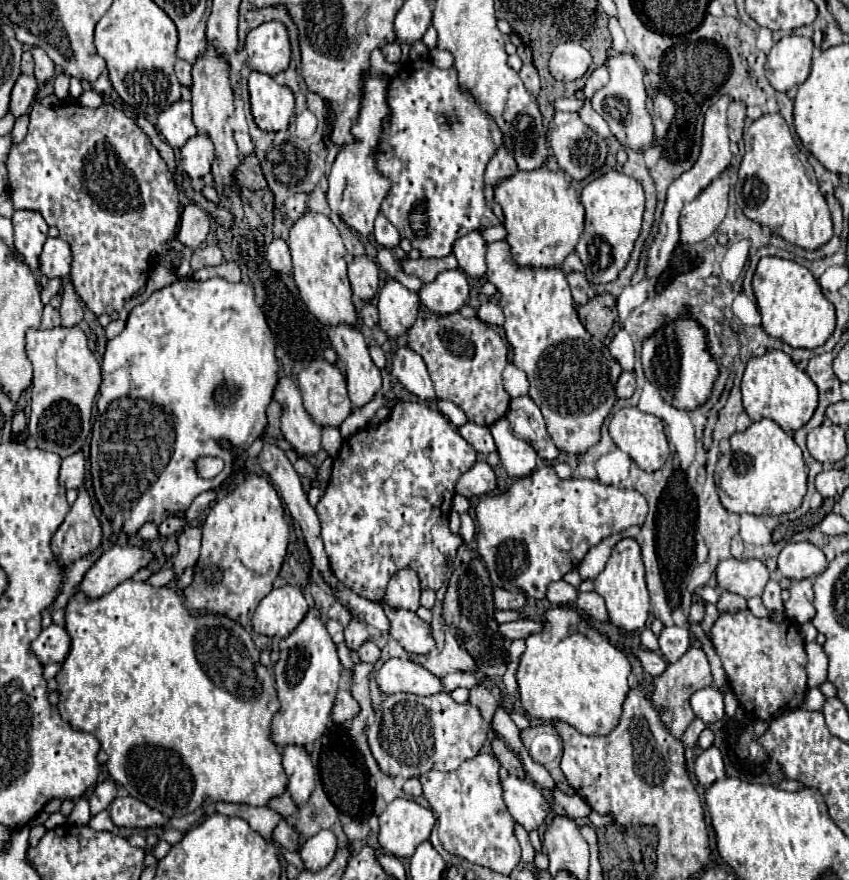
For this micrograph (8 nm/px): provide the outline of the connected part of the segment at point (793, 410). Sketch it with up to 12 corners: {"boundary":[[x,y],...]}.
{"boundary":[[784,351],[752,357],[744,411],[796,431],[818,387]]}

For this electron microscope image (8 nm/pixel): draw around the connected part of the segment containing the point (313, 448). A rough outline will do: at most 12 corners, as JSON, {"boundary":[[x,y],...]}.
{"boundary":[[290,377],[276,385],[282,435],[298,455],[320,451],[322,427]]}

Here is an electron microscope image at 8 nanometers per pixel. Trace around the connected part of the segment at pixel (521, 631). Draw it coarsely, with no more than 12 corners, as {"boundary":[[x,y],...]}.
{"boundary":[[532,619],[500,625],[506,639],[526,639],[542,631]]}

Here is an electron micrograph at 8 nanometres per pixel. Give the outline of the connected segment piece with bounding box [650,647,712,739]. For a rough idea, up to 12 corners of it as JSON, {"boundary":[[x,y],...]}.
{"boundary":[[690,647],[652,679],[650,701],[680,739],[696,719],[690,697],[712,685],[702,649]]}

